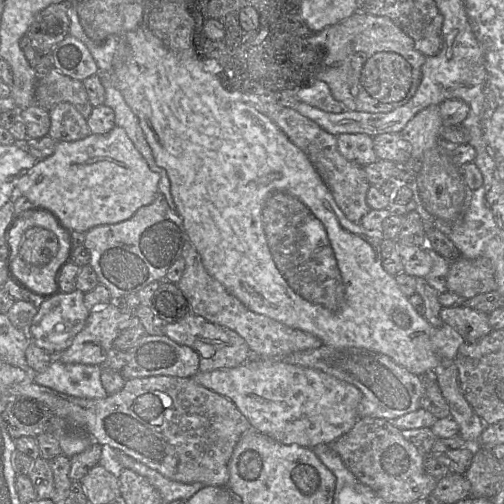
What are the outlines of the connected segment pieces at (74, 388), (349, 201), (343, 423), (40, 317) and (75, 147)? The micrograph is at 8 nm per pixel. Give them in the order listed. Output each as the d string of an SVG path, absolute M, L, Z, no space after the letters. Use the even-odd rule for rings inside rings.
M54 358L45 370L32 374L32 380L76 397L104 398L108 395L101 383L100 365L63 363Z
M264 102L264 114L295 146L306 154L345 217L353 223L359 223L371 210L366 202L367 191L371 185L366 178L365 166L360 166L344 158L338 150L337 136L326 132L295 109L276 102Z
M252 357L235 368L199 371L192 379L231 400L248 420L251 429L285 445L296 444L313 448L319 444L332 444L349 432L359 419L358 406L362 400L362 393L357 387L320 370L290 365L281 360Z
M80 290L70 293L56 292L42 302L29 327L29 335L38 347L53 356L68 348L75 336L83 329L90 311L85 307L84 294Z
M114 126L114 128L106 134L90 134L81 140L58 142L52 155L43 160L37 161L36 164L30 170L28 170L26 174L21 176L14 188L14 196L22 195L26 197L33 205L35 205L32 208L48 212L56 218L60 226L65 227L69 231L86 233L96 226L116 224L131 218L141 207L146 206L154 201L155 197L159 193L159 182L160 174L152 171L149 168L146 160L136 149L135 145L127 135L125 129L120 126Z

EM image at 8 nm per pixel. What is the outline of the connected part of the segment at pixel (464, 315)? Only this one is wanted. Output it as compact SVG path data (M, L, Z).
M466 306L441 308L440 318L451 326L466 343L473 343L492 331L488 314Z

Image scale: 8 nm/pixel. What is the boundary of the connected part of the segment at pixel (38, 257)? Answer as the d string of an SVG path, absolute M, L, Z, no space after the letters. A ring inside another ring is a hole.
M35 226L23 234L18 255L31 265L44 266L56 256L58 248L58 238L52 231Z

